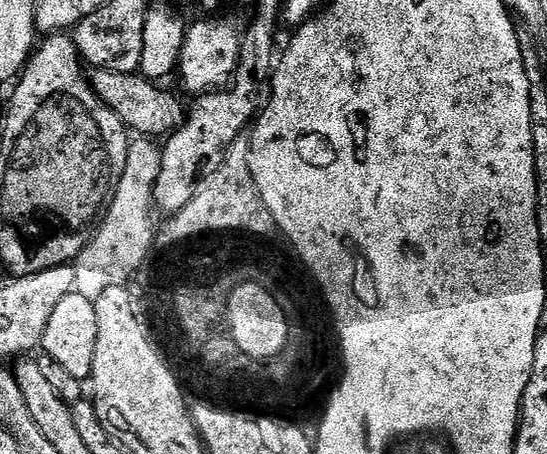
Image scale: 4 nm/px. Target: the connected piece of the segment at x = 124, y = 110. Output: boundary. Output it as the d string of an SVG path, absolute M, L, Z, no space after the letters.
M95 69L92 72L91 85L95 93L128 125L136 129L136 134L159 139L179 128L185 120L185 105L182 105L171 93L158 89L154 80L139 73L118 73L108 69Z

